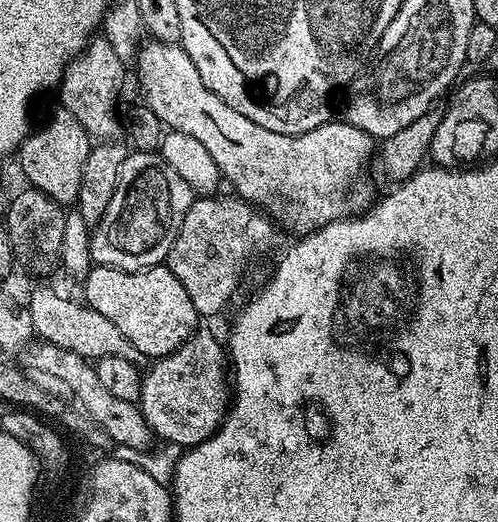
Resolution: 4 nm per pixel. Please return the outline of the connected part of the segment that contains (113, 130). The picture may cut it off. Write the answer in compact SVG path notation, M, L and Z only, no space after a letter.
M94 37L89 40L79 54L65 66L59 84L61 103L68 114L73 115L83 125L83 129L94 140L113 141L122 134L123 123L117 119L117 94L121 91L121 82L125 79L126 60L115 54L111 49L111 41L104 37Z

